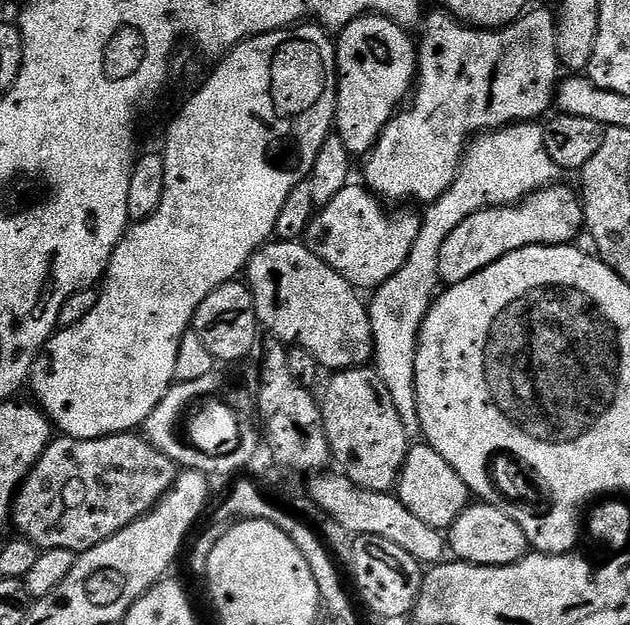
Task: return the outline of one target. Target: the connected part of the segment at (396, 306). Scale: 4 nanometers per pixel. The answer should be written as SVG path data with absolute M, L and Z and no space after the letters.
M521 121L498 131L478 134L468 144L459 164L459 174L449 191L426 206L427 214L422 214L419 234L401 271L370 294L371 334L375 340L373 368L381 383L385 383L393 407L397 407L401 427L405 427L408 439L418 438L421 433L415 394L415 351L419 346L419 328L423 326L441 285L439 252L445 239L449 239L451 232L465 223L469 215L482 209L496 209L499 205L516 204L533 193L554 186L558 177L561 177L561 171L553 159L549 159L549 151L545 151L542 124Z

